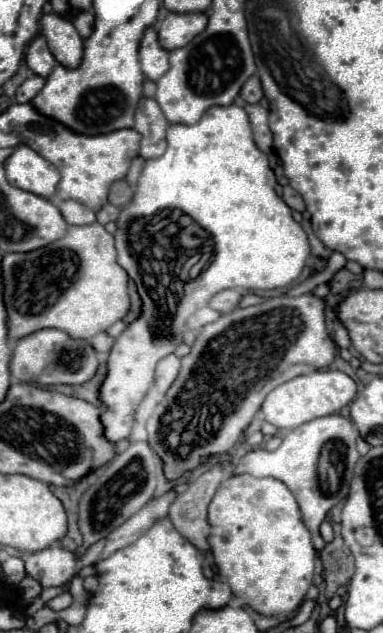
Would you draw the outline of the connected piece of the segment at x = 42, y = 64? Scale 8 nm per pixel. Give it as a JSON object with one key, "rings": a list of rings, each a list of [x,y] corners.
{"rings":[[[43,35],[35,37],[31,41],[31,45],[27,47],[27,55],[25,55],[25,61],[27,65],[41,77],[47,77],[51,73],[51,69],[57,65],[55,57],[51,55],[49,47],[47,47],[47,41]]]}

